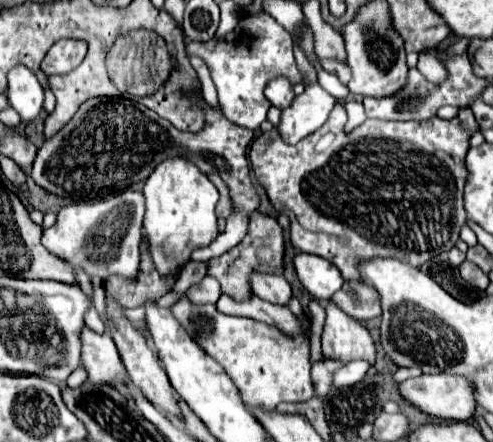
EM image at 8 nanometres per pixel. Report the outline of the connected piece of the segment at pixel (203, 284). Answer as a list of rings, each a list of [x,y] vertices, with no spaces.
[[[205,275],[199,283],[191,285],[185,293],[193,303],[215,303],[221,295],[221,287],[219,287],[219,281],[213,279],[211,275]]]

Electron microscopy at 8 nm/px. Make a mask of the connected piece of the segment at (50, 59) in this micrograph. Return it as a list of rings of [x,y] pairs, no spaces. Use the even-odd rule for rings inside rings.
[[[61,39],[45,55],[45,63],[41,63],[41,69],[47,75],[69,73],[85,59],[85,53],[87,53],[87,43],[85,41]]]

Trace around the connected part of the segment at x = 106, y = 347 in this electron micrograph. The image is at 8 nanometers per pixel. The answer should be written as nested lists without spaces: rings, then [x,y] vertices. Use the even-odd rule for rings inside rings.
[[[89,327],[83,329],[83,353],[81,363],[95,385],[123,385],[127,389],[127,373],[111,335],[93,333]]]

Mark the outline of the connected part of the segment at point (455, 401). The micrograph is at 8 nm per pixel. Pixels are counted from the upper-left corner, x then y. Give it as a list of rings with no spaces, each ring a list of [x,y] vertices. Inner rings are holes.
[[[421,375],[415,379],[407,379],[399,383],[399,393],[421,413],[443,421],[469,421],[471,415],[477,411],[477,401],[473,397],[471,383],[465,377],[457,375]]]

